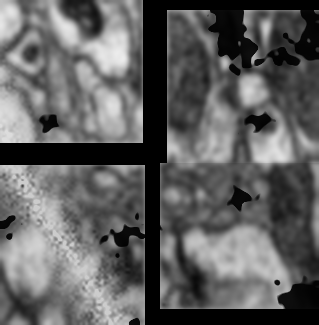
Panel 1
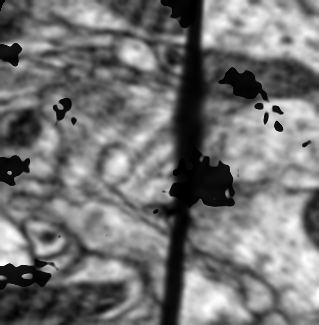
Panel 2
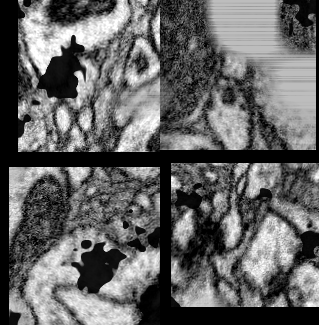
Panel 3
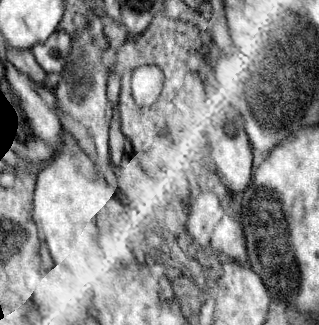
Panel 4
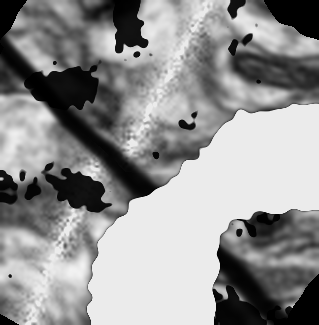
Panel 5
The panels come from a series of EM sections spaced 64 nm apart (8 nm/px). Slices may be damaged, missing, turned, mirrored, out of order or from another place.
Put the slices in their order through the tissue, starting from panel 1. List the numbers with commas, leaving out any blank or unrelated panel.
1, 3, 5, 2, 4

